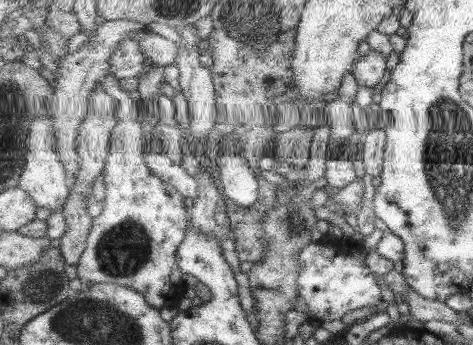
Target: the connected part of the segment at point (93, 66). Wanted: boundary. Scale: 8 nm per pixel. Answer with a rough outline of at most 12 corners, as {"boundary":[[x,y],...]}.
{"boundary":[[132,18],[104,22],[57,64],[55,148],[71,186],[80,173],[78,132],[90,96],[111,71],[111,57]]}

